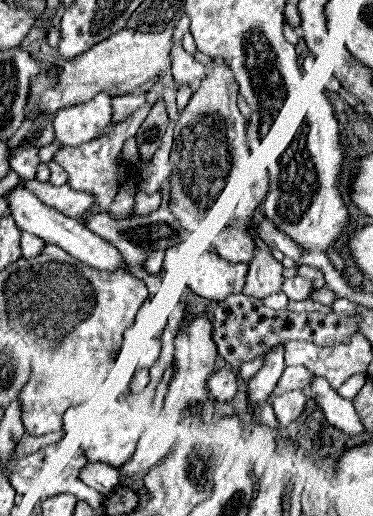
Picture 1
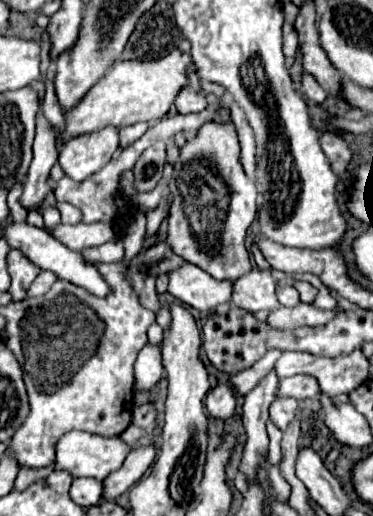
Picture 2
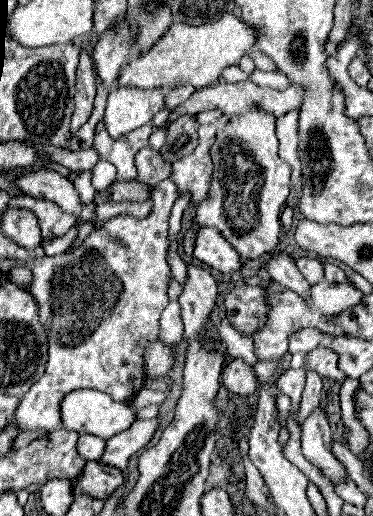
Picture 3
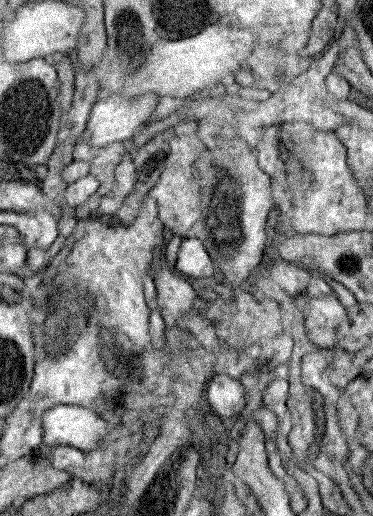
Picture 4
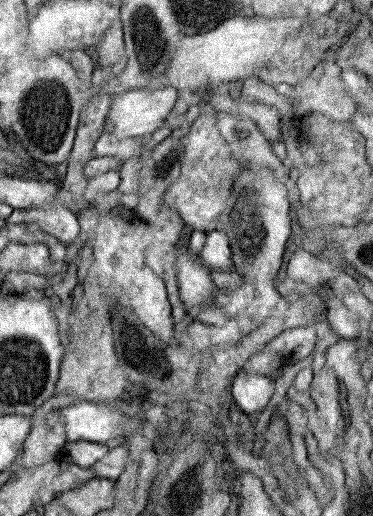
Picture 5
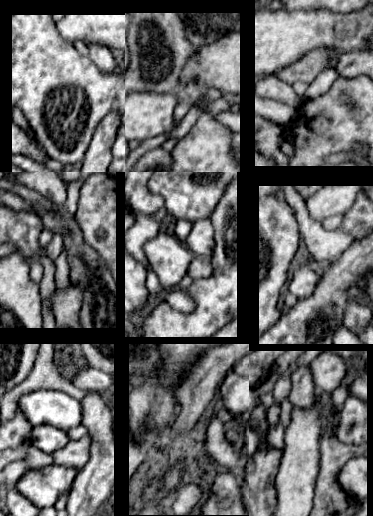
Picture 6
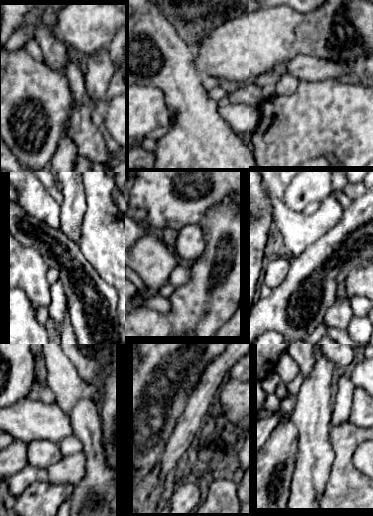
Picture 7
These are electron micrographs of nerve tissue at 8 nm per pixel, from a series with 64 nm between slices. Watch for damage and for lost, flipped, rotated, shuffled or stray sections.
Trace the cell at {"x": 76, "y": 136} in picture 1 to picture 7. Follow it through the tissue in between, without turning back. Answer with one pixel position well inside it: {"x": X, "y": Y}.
{"x": 136, "y": 111}

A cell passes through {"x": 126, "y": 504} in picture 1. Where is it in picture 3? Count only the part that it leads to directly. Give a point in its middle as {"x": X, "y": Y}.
{"x": 102, "y": 480}

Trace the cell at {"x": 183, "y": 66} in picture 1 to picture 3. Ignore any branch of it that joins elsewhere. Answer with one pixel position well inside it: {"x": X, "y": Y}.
{"x": 232, "y": 74}

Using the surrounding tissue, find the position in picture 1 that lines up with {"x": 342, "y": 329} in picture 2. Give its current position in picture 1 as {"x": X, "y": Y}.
{"x": 346, "y": 321}

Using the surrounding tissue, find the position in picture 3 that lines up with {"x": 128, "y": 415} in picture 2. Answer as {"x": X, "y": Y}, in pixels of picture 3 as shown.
{"x": 144, "y": 379}

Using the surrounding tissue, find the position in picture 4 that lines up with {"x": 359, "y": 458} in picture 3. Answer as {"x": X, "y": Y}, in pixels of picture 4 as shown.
{"x": 345, "y": 469}

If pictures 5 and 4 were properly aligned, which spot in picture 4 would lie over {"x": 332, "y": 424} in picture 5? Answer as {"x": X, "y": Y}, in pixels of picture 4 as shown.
{"x": 307, "y": 432}

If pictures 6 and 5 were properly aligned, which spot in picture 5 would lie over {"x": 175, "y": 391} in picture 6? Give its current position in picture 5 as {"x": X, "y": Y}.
{"x": 188, "y": 397}

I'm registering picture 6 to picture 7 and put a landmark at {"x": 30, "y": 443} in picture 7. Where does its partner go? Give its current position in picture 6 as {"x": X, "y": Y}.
{"x": 33, "y": 426}

